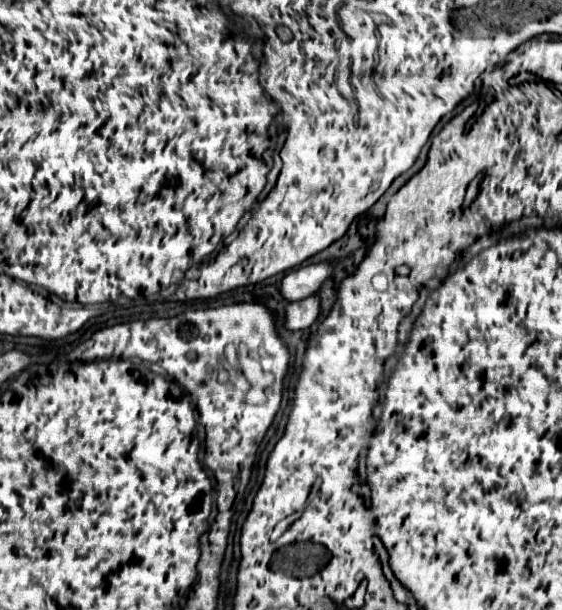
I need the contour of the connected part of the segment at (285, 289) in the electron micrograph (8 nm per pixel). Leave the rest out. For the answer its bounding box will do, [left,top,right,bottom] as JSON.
[279,263,333,301]

